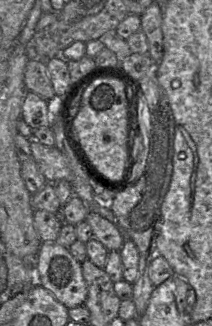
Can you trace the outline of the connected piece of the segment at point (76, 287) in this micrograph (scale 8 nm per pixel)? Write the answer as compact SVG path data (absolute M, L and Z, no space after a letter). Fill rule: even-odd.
M42 243L38 252L36 280L66 308L84 305L87 285L82 274L82 263L59 243Z

